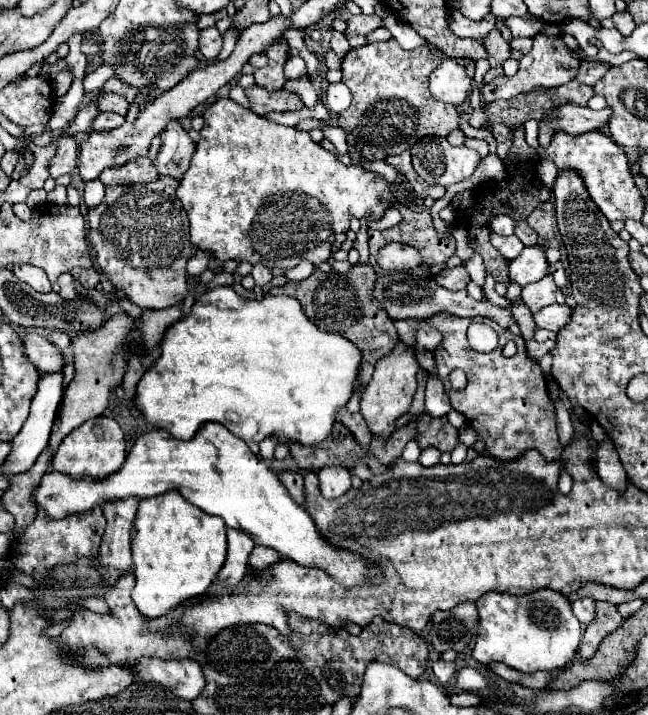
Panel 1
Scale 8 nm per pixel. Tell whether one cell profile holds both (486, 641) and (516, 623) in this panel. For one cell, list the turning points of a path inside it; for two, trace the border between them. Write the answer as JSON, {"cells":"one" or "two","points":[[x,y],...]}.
{"cells":"one","points":[[505,638]]}

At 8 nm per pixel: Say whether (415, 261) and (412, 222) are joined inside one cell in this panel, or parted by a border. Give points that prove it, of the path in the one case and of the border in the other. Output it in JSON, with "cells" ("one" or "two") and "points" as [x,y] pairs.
{"cells":"two","points":[[380,267],[376,261],[377,252],[385,244],[389,244],[389,242],[398,242],[412,246],[422,256]]}

